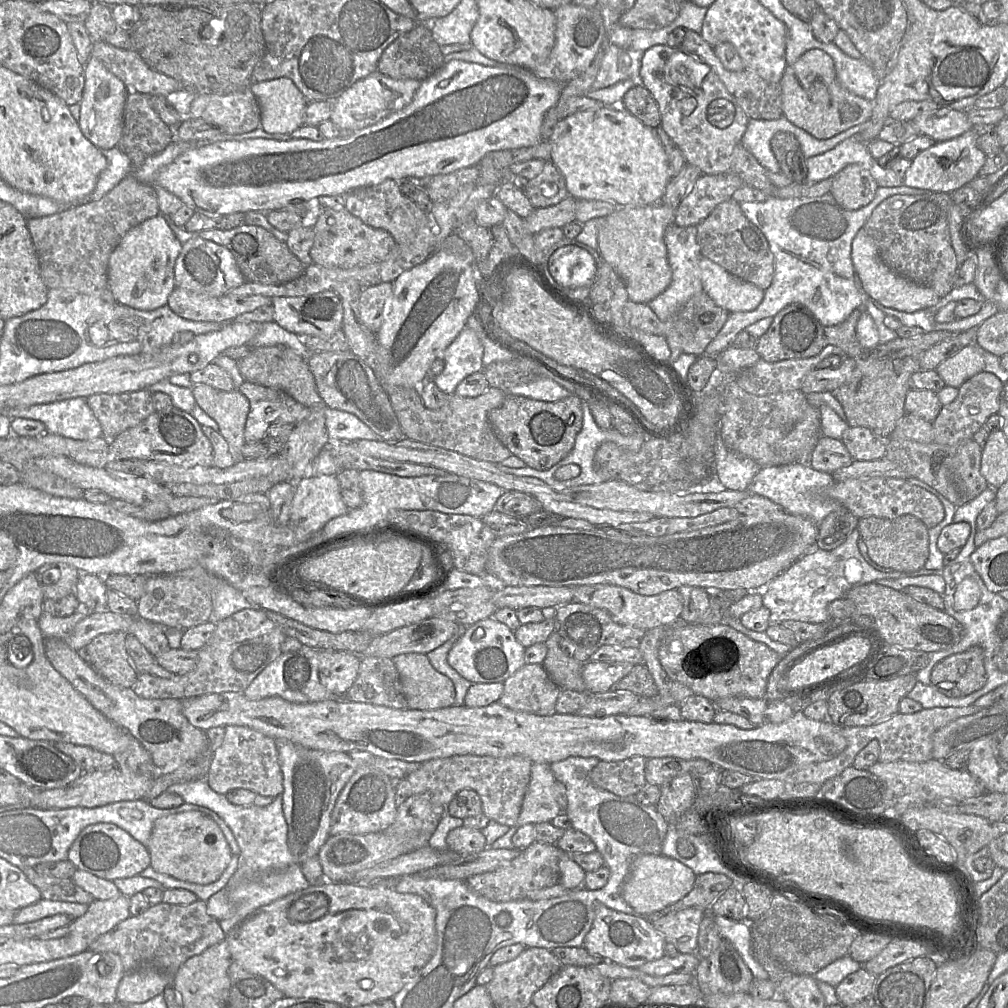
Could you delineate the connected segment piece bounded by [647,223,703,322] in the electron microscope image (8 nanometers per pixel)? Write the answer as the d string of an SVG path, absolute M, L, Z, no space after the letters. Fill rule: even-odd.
M676 224L669 225L664 233L667 247L667 259L672 270L672 281L666 290L647 303L657 317L669 321L693 296L703 292L699 261L703 256L696 240L697 227L680 227Z

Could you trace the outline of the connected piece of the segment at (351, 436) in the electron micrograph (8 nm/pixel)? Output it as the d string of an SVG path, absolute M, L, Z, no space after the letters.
M324 406L330 441L378 440L379 436L352 413Z

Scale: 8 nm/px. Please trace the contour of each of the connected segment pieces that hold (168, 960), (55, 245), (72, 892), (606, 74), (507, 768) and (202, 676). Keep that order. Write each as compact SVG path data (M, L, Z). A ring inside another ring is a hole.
M200 899L188 905L161 902L150 905L140 915L130 915L105 934L93 941L88 950L115 953L122 962L125 973L141 966L149 966L169 979L169 986L180 966L190 957L226 939L219 922L208 915L206 902Z
M132 150L127 156L131 159L133 174L127 175L100 199L69 206L52 215L27 219L41 275L48 289L74 290L116 302L108 286L110 255L131 228L160 214L153 186L139 181L134 175L146 154Z
M35 867L23 868L23 872L40 890L43 899L81 904L90 904L95 900L90 893L76 885L72 878L41 875L37 873Z
M614 44L608 46L592 89L606 88L626 79L633 80L635 85L640 84L641 52L634 50L626 51L631 57L632 63L628 68L620 68L618 58L621 51L624 50Z
M472 754L456 755L456 756L451 756L447 758L439 758L439 759L433 759L433 760L423 762L418 769L416 769L415 771L413 771L407 776L406 780L410 784L410 795L415 794L415 795L424 796L430 801L431 804L435 806L442 806L445 809L445 813L447 813L446 808L448 804L461 790L463 789L474 790L481 799L483 813L488 817L488 819L495 821L499 824L506 825L510 828L510 827L517 826L517 821L521 812L523 799L524 799L529 781L531 778L532 764L533 763L529 758L525 756L520 756L520 755L514 755L514 756L509 756L509 757L478 756L478 755L472 755Z
M252 607L241 610L216 624L216 630L208 643L199 650L196 667L183 675L165 679L141 673L133 691L145 699L189 699L212 693L243 691L281 654L286 636L270 620L265 610Z

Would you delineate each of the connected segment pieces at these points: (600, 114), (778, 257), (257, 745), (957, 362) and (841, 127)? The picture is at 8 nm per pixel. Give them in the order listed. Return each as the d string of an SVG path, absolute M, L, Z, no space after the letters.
M602 106L570 114L556 124L547 140L551 144L550 161L564 176L569 195L577 200L604 200L617 207L655 205L660 203L671 180L667 156L654 129L620 106Z
M904 184L895 187L878 187L873 200L857 210L842 208L830 194L820 197L794 197L780 199L767 197L763 202L742 202L740 209L746 218L763 233L774 256L774 275L771 285L764 290L764 298L753 311L733 312L707 345L704 355L716 357L716 368L725 372L718 354L730 345L741 331L757 321L774 317L792 303L805 305L824 326L843 322L857 309L867 312L855 283L855 269L851 258L852 242L865 225L873 210L893 195L921 195L929 190L912 188Z
M245 726L224 727L221 746L212 750L212 757L205 780L219 794L233 789L247 789L256 794L276 798L283 792L283 775L278 759L276 741Z
M971 344L940 363L935 369L945 385L959 388L966 380L983 371L981 347Z
M810 49L802 54L795 63L787 65L780 85L783 116L817 139L831 138L853 126L864 123L870 119L873 112L873 101L849 92L839 83L832 58L820 49Z

